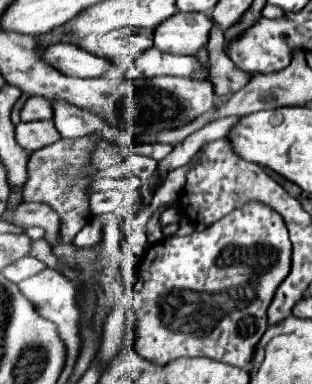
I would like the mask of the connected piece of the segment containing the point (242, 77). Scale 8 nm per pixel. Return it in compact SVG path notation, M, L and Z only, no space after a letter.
M216 24L212 28L210 40L208 40L208 56L210 56L210 64L214 68L214 78L210 78L210 80L212 80L218 96L234 94L234 92L238 92L240 88L246 86L250 76L244 70L236 68L234 62L226 56L226 52L224 52L224 36L218 30Z

